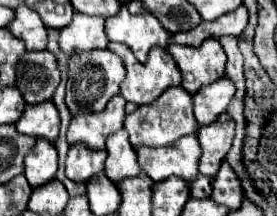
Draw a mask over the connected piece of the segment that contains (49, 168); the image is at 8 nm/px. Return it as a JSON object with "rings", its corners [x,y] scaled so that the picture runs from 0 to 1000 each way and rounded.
{"rings":[[[137,648],[116,704],[87,731],[87,769],[94,769],[87,806],[116,870],[188,833],[209,787],[209,704],[195,667],[173,648]]]}

